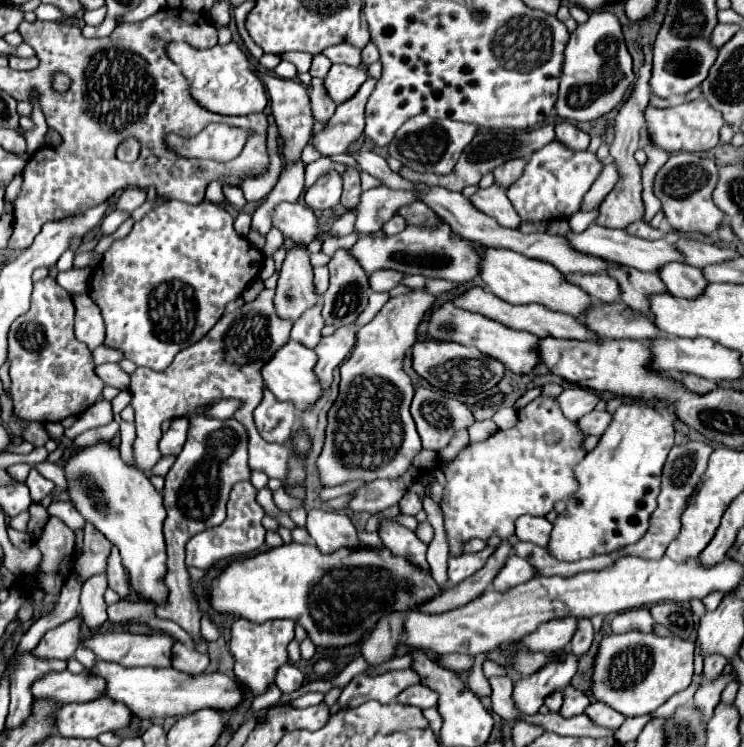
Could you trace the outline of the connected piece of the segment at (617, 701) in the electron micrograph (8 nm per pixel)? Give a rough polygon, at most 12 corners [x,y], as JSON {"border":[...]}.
{"border":[[602,638],[594,698],[626,718],[690,686],[694,644]]}

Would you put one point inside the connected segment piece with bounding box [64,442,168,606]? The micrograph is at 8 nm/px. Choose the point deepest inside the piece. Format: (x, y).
(119, 500)

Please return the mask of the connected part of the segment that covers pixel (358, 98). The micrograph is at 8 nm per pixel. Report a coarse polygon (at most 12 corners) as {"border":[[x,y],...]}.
{"border":[[368,78],[312,136],[322,156],[348,152],[364,132],[364,106]]}

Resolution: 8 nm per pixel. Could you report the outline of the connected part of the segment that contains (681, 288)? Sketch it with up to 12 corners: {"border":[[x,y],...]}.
{"border":[[688,264],[660,270],[672,296],[694,300],[708,286],[702,270]]}

